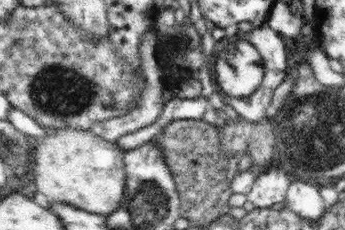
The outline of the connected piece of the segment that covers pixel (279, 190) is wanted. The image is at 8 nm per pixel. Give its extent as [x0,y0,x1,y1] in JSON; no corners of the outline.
[247,162,291,209]

